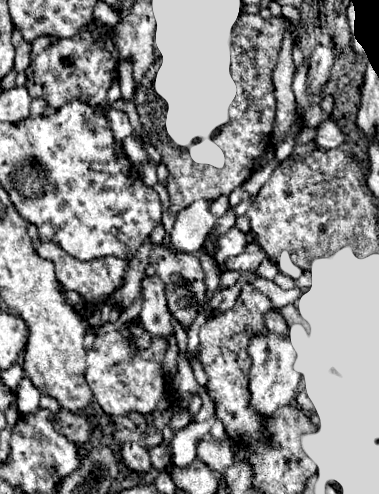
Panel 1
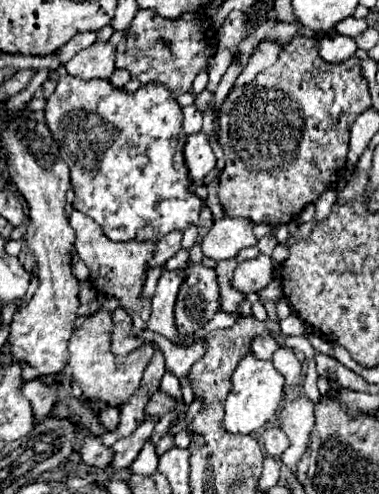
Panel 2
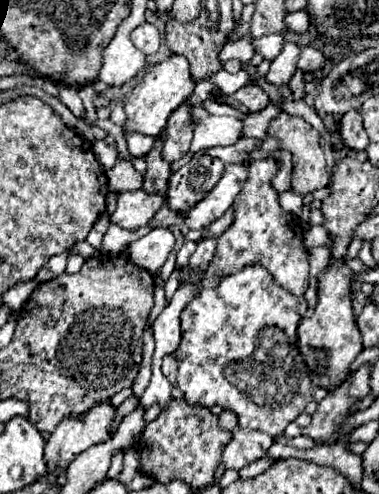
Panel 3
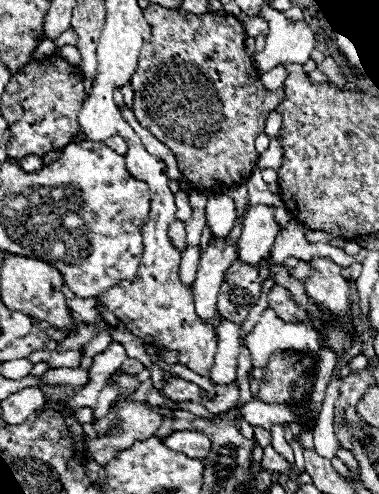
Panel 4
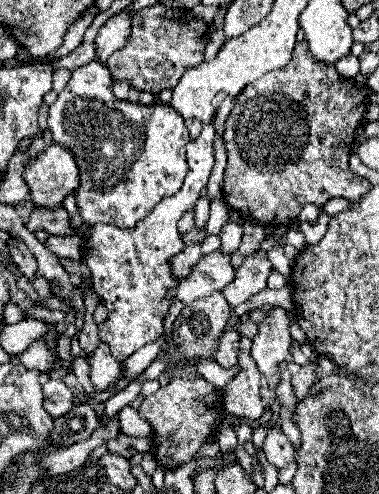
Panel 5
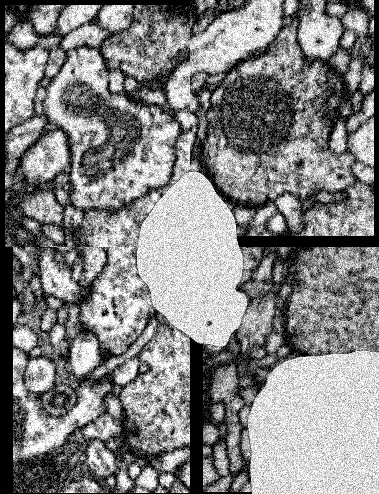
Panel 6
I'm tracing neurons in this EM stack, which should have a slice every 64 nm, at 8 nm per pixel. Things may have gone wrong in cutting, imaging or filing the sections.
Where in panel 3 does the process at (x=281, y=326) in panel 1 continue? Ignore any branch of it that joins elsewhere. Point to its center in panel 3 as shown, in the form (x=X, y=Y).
(x=139, y=144)

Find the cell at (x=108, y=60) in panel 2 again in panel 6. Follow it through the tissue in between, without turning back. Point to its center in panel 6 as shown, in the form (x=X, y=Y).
(x=117, y=15)

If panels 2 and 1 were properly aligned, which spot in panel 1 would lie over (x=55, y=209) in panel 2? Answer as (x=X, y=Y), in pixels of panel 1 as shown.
(x=20, y=253)

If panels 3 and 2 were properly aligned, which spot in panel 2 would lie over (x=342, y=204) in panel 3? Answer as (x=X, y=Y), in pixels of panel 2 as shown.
(x=51, y=321)

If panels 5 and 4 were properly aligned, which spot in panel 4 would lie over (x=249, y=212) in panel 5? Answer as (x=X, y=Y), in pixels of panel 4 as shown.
(x=223, y=180)

